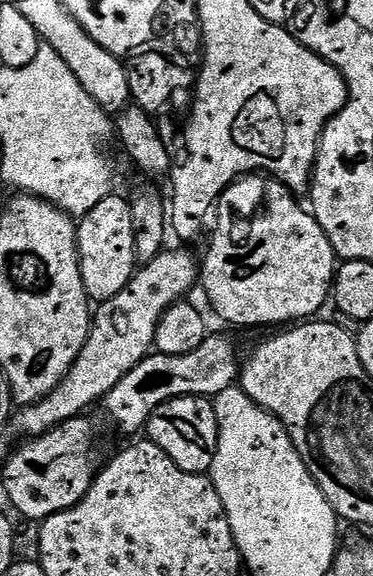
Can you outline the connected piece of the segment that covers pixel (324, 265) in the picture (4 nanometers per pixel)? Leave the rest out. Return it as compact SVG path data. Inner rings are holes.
M258 172L235 182L232 194L242 198L246 206L252 205L254 198L262 202L263 214L258 214L255 218L233 218L230 214L219 216L218 231L206 254L206 266L204 262L200 270L200 286L206 289L206 298L210 301L211 308L224 321L231 322L234 326L282 328L287 324L301 324L321 315L318 313L325 308L326 302L328 306L332 298L336 255L324 228L320 228L313 213L305 205L302 207L298 203L301 201L283 182L271 180Z

